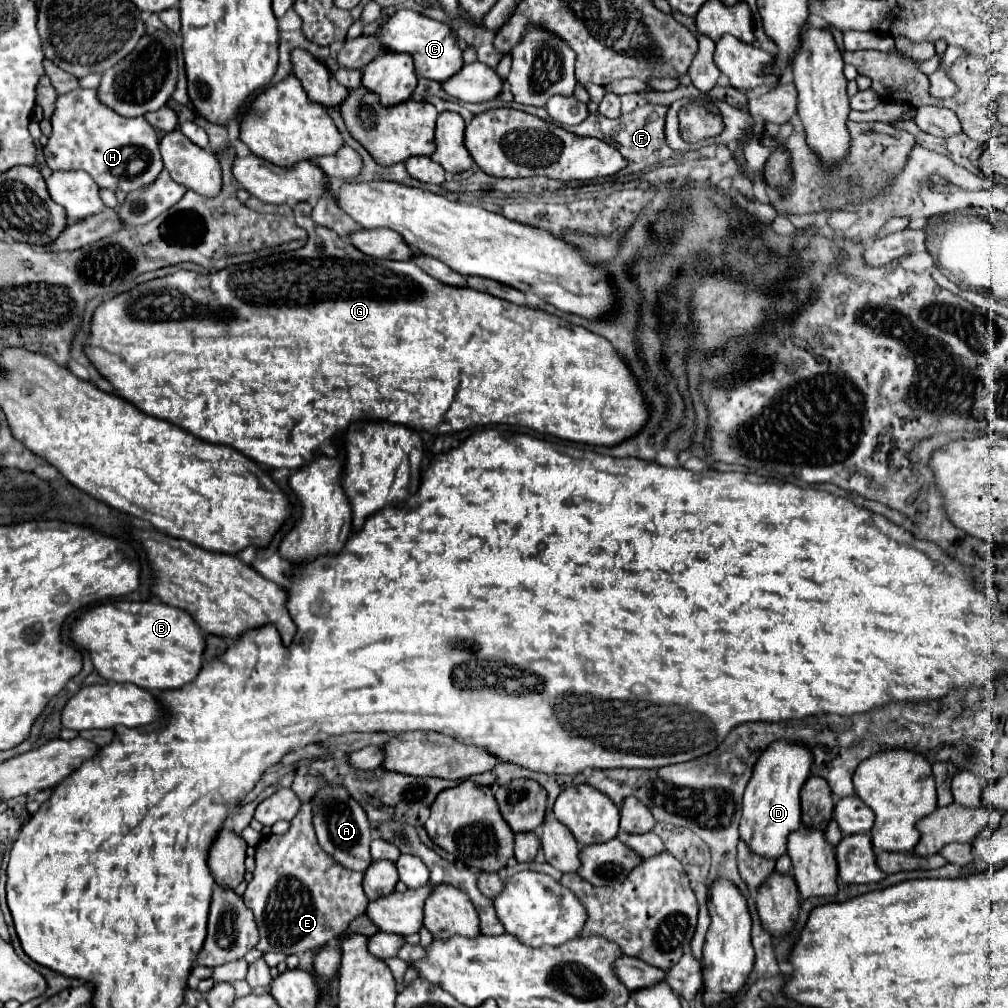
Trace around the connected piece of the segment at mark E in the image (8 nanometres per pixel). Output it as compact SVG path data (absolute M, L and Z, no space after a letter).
M302 804L300 812L292 818L290 830L282 836L270 834L260 840L256 846L256 870L254 878L248 882L248 888L244 892L246 906L252 908L258 928L260 928L260 942L258 950L270 950L270 952L284 952L284 954L304 954L308 950L316 950L324 946L326 942L342 936L350 922L366 912L368 898L362 890L362 874L344 870L340 864L336 864L324 850L320 848L314 828L312 828L312 808L310 804Z

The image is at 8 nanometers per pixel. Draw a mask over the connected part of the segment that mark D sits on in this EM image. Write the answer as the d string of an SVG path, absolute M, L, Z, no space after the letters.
M774 742L768 746L754 766L754 774L744 792L744 808L740 820L740 840L760 858L778 860L786 854L788 834L802 826L800 788L810 774L812 756L804 746L792 742Z

